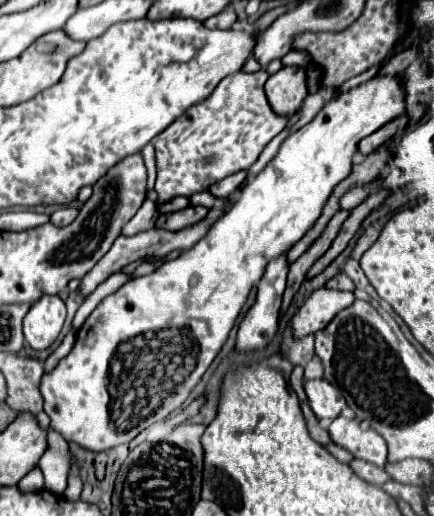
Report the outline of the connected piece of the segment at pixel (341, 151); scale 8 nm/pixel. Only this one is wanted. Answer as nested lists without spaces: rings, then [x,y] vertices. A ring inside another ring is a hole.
[[[384,76],[384,78],[372,78],[368,80],[366,84],[350,90],[350,92],[344,92],[340,94],[338,98],[332,98],[330,102],[326,102],[326,106],[316,114],[316,118],[312,122],[308,122],[306,126],[302,126],[298,132],[290,134],[284,144],[280,146],[280,152],[276,154],[276,158],[258,174],[254,176],[242,190],[240,190],[240,196],[238,200],[234,202],[234,206],[222,216],[218,218],[212,228],[208,230],[208,234],[196,242],[196,246],[192,246],[190,250],[186,250],[182,256],[178,256],[176,260],[170,260],[166,264],[162,264],[156,272],[148,274],[148,276],[140,276],[140,278],[134,278],[130,280],[128,284],[124,284],[118,292],[106,296],[96,308],[94,312],[86,318],[84,326],[78,330],[76,334],[76,342],[70,350],[70,354],[66,358],[62,358],[54,370],[50,372],[44,372],[42,376],[42,382],[40,382],[40,392],[42,392],[42,398],[44,398],[44,412],[50,416],[50,428],[56,430],[58,434],[64,436],[66,442],[74,442],[86,450],[92,450],[92,452],[102,452],[102,450],[110,450],[114,446],[120,446],[120,444],[126,444],[130,440],[134,440],[144,428],[148,428],[150,424],[158,422],[158,420],[164,420],[168,414],[172,414],[174,410],[178,410],[184,400],[188,398],[188,394],[194,390],[194,386],[202,380],[204,372],[208,370],[208,366],[214,362],[214,358],[218,356],[218,352],[222,350],[222,346],[226,344],[228,340],[228,334],[236,322],[236,318],[240,316],[240,310],[244,308],[252,288],[260,282],[260,278],[264,276],[264,270],[266,266],[276,260],[278,256],[286,254],[312,226],[314,222],[320,218],[322,214],[322,208],[324,204],[328,202],[328,198],[332,196],[332,190],[336,184],[340,184],[344,178],[348,178],[348,174],[352,172],[352,158],[354,154],[358,152],[358,144],[362,138],[370,136],[372,132],[376,132],[378,128],[382,128],[386,122],[394,120],[396,116],[402,116],[406,110],[406,102],[404,102],[404,90],[400,86],[400,80],[398,78],[392,78],[392,76]]]

